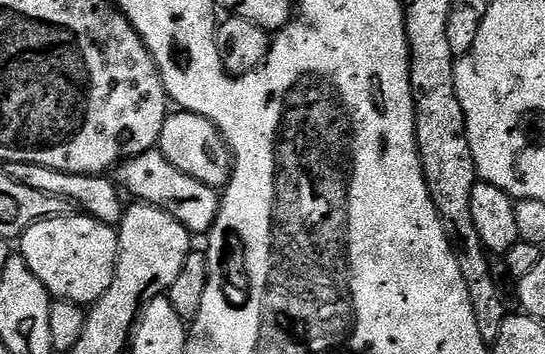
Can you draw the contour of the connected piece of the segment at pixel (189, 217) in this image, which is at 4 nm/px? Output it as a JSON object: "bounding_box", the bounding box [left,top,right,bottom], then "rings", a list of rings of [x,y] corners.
{"bounding_box":[114,150,220,234],"rings":[[[158,150],[142,152],[136,156],[130,156],[128,160],[120,160],[114,165],[114,172],[114,183],[128,197],[131,195],[132,201],[152,204],[165,210],[173,218],[177,218],[177,222],[181,222],[181,226],[185,226],[188,232],[206,234],[215,225],[215,219],[219,213],[220,193],[205,182],[197,182],[197,178],[177,170],[177,166],[170,164]]]}

